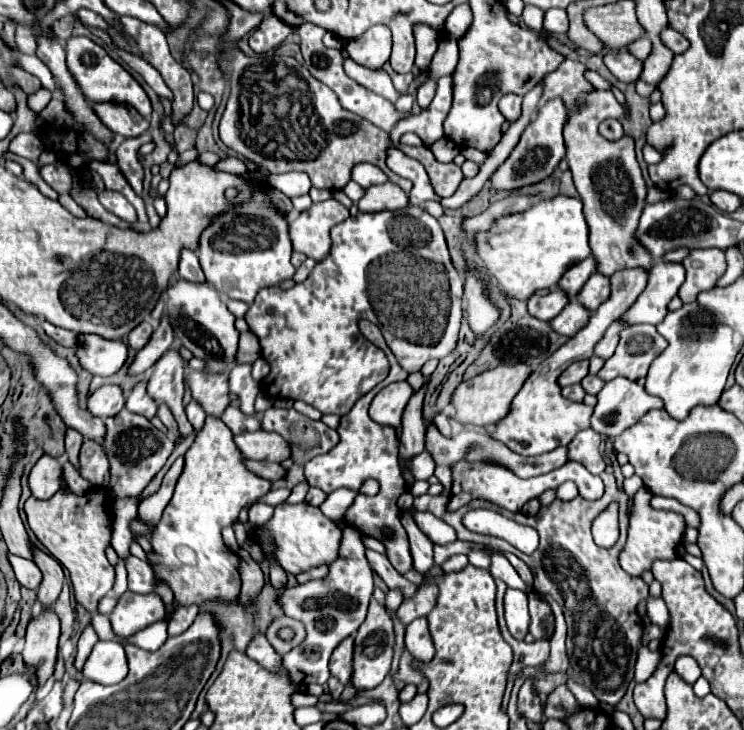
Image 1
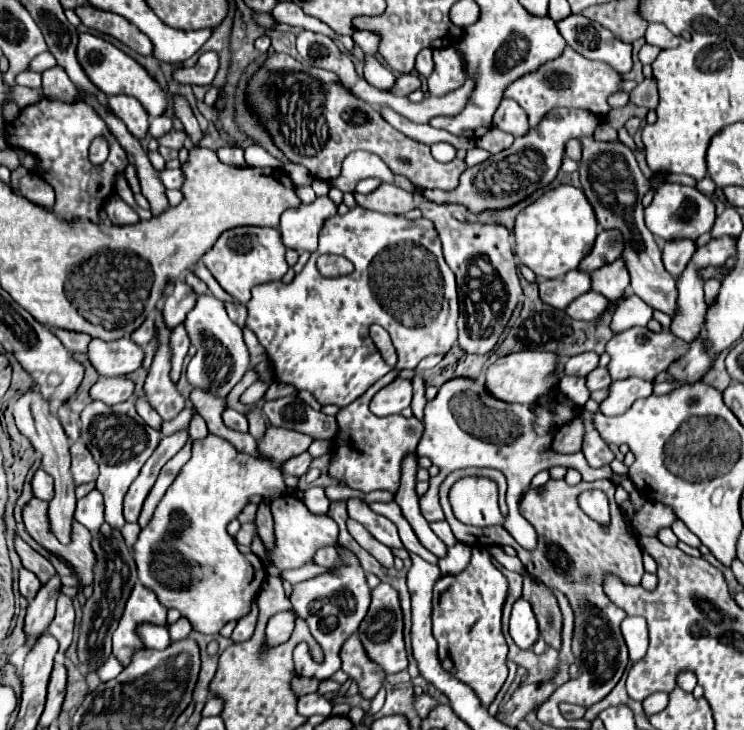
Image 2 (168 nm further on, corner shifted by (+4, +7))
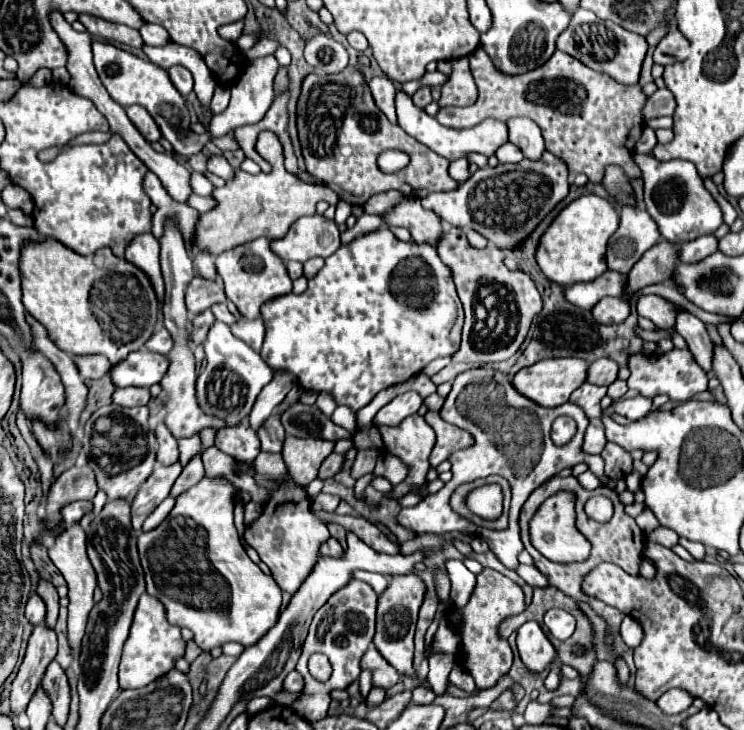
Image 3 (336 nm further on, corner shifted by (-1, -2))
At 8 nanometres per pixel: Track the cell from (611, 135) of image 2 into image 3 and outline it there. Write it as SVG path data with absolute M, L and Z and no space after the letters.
M639 152L633 154L633 160L641 168L641 176L645 182L647 212L651 214L661 236L669 244L679 246L679 244L691 242L699 236L713 234L723 224L719 204L705 190L703 180L691 162L687 162L687 160L659 162L657 158L647 156L647 154L639 154Z

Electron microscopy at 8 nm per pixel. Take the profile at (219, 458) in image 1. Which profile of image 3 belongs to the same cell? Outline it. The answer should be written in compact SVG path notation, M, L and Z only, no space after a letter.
M203 476L199 484L177 496L177 502L165 522L161 522L161 526L151 532L143 532L137 542L147 582L147 594L161 600L171 624L189 628L193 632L193 640L203 652L211 652L211 648L223 646L227 642L239 642L243 646L255 644L277 622L281 608L279 586L269 574L261 572L261 568L251 562L239 540L237 528L233 524L237 494L239 490L227 478Z

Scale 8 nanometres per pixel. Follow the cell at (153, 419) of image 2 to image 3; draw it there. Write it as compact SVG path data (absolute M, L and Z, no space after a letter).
M159 422L159 424L155 426L155 436L157 436L157 444L159 444L157 462L159 462L159 464L177 462L177 458L179 458L177 440L173 438L173 434L169 434L169 428L167 428L163 422Z

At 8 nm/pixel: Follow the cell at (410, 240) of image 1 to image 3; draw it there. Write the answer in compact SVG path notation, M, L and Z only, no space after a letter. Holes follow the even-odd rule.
M381 226L373 232L367 232L363 236L357 236L353 242L349 244L341 244L337 252L333 252L327 260L325 260L325 266L317 272L315 278L309 280L307 284L307 290L303 294L283 294L283 296L277 296L277 298L271 298L267 300L263 306L261 306L261 318L265 322L265 342L263 342L263 348L261 348L261 358L273 368L273 370L285 370L285 372L291 372L297 380L299 380L299 386L303 390L313 390L313 392L327 392L333 396L333 400L339 404L339 406L349 406L351 410L359 410L363 408L365 404L369 404L373 400L373 396L389 386L395 386L399 382L405 382L409 380L411 376L419 374L429 362L433 362L435 358L439 356L453 356L457 350L459 350L459 336L455 332L451 332L451 328L455 326L457 318L459 318L459 310L457 310L457 290L455 290L455 284L453 284L453 276L451 276L451 268L447 264L441 262L437 250L433 244L429 242L423 242L423 244L417 244L417 242L403 242L399 238L395 238L395 234L387 228L387 226ZM395 280L415 280L415 282L421 282L421 284L427 284L427 292L409 292L409 294L401 294L401 292L393 292L391 284Z

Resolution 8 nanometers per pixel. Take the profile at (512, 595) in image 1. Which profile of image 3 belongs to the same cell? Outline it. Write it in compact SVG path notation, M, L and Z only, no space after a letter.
M533 620L525 622L517 630L517 648L523 664L533 672L543 672L555 658L553 644L549 642L541 626Z

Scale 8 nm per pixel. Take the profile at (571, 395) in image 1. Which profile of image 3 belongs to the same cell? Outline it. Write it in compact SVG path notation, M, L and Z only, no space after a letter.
M581 384L569 398L569 402L577 404L579 408L585 410L587 418L599 418L601 416L601 398L605 396L607 388L605 386L593 386L593 384Z

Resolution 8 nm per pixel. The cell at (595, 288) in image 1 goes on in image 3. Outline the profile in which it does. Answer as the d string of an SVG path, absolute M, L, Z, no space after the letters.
M659 242L653 248L649 248L641 260L631 268L627 274L627 282L623 286L623 298L631 300L633 294L643 290L645 286L663 282L671 276L677 262L677 250L669 246L667 242Z

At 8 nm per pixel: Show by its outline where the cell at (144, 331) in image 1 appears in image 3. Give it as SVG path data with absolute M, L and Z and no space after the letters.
M159 326L155 330L155 334L145 342L145 348L151 352L157 352L157 354L167 354L171 350L171 346L173 346L173 340L169 338L169 332L163 326Z

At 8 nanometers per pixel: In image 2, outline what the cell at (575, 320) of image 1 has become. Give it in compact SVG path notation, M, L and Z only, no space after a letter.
M590 291L590 293L580 295L576 301L572 301L568 305L566 313L574 319L580 319L580 321L594 321L608 309L608 303L610 301L604 299L600 293Z

